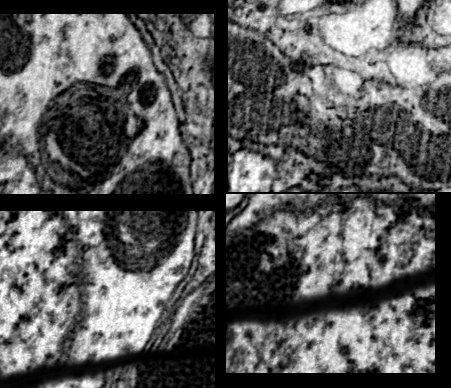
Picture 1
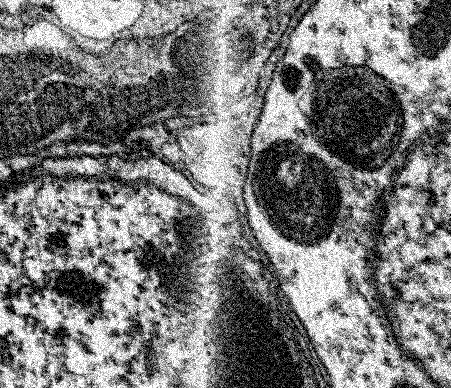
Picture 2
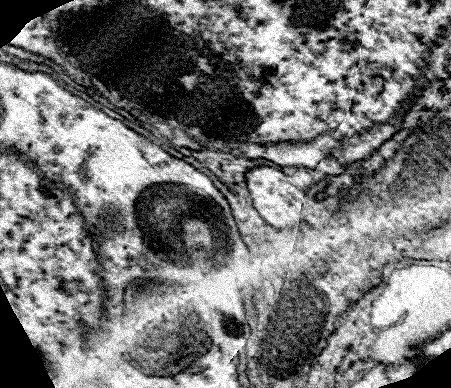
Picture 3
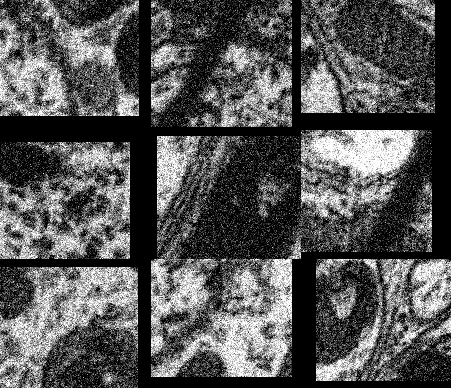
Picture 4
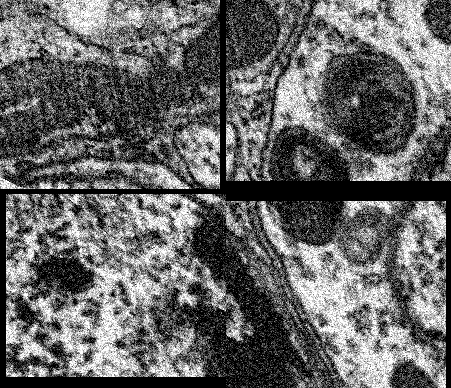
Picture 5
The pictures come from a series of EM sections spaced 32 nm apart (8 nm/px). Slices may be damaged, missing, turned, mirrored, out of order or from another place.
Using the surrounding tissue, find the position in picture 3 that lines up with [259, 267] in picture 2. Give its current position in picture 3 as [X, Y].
[175, 141]

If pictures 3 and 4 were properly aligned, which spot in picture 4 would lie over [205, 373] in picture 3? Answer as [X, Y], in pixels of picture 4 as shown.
[111, 313]

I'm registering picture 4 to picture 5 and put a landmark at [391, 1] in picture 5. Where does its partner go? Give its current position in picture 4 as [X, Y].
[67, 277]

